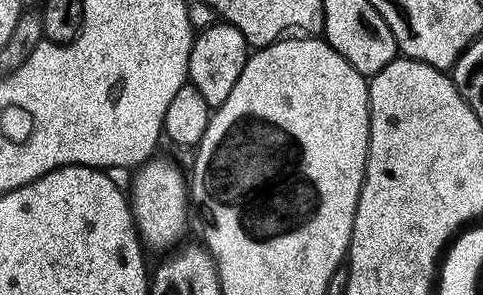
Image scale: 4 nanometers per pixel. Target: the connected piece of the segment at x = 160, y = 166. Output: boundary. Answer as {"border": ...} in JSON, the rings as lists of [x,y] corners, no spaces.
{"border":[[[157,157],[154,161],[146,160],[136,170],[131,182],[131,208],[142,246],[149,248],[150,245],[153,249],[165,249],[164,251],[180,246],[185,224],[189,221],[189,205],[191,206],[191,189],[186,174],[185,177],[181,174],[181,169],[175,162]]]}

